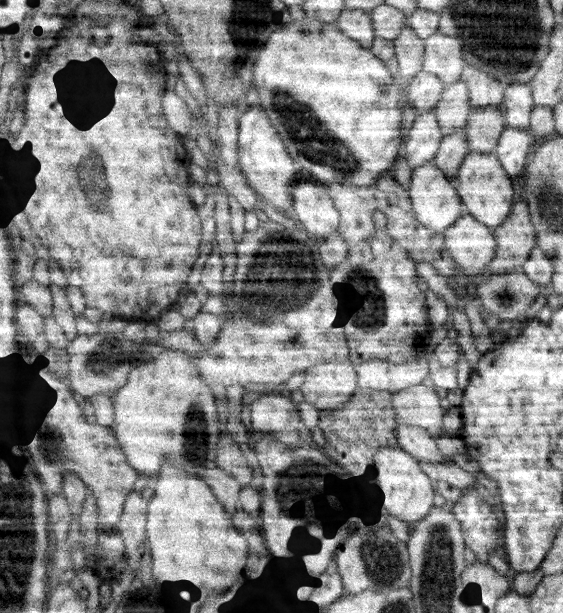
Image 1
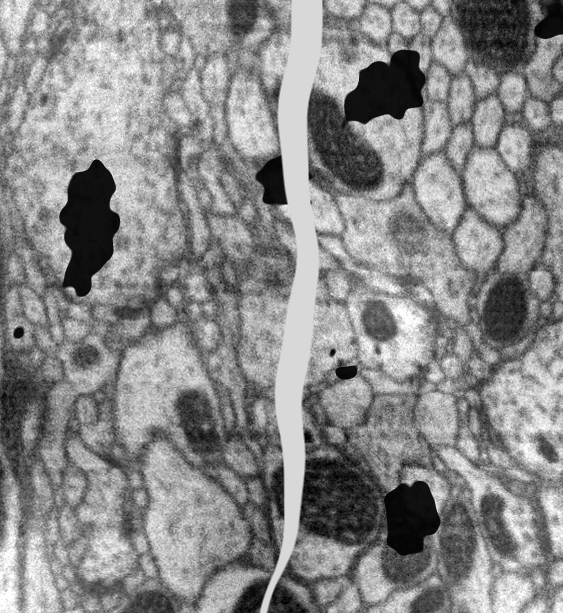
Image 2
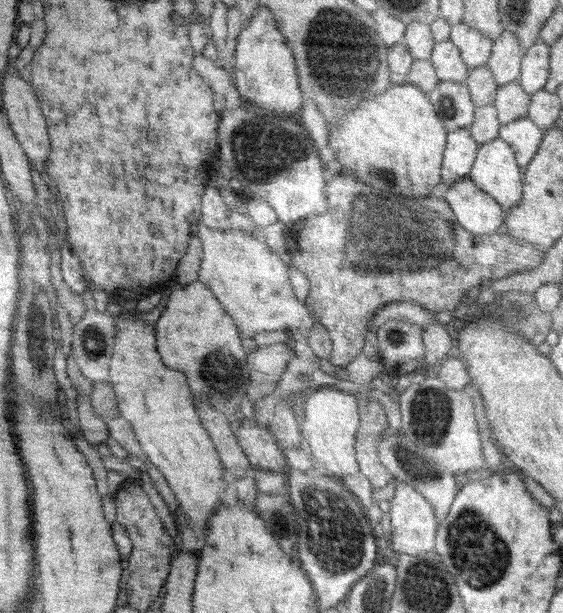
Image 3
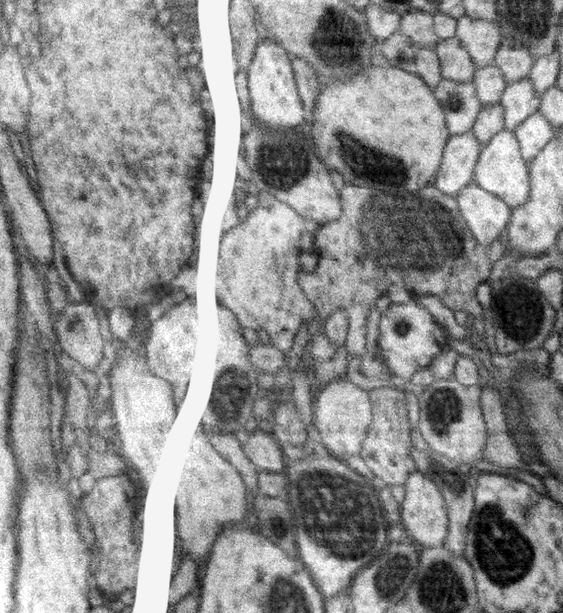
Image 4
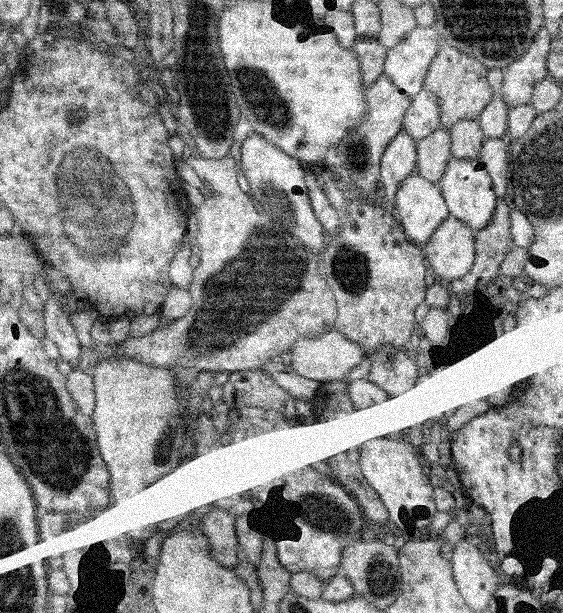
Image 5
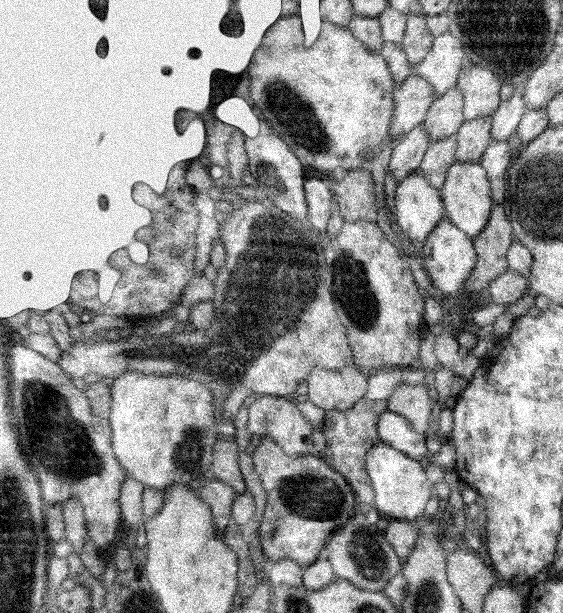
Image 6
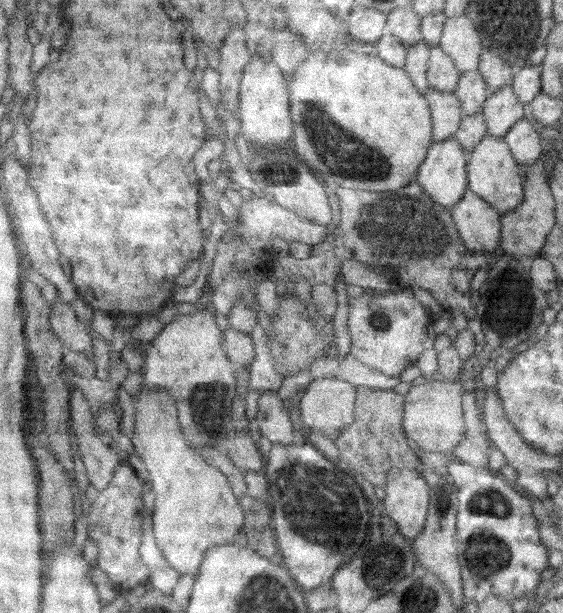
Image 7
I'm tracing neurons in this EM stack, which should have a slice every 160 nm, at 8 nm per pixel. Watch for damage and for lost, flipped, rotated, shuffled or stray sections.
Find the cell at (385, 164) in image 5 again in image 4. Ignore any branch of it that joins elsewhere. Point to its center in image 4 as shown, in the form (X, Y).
(461, 101)

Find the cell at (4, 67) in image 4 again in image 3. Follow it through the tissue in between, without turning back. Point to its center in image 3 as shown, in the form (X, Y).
(30, 124)

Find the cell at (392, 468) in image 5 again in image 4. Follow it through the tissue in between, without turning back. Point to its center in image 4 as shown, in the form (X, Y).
(425, 513)

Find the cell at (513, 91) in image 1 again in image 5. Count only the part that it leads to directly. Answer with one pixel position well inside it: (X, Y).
(494, 119)

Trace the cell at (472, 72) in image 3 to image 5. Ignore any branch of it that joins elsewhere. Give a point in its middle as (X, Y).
(424, 117)

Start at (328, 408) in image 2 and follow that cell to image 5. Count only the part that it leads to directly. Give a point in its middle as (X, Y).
(329, 359)

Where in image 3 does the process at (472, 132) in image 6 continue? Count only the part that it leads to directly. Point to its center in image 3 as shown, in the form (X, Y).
(513, 104)

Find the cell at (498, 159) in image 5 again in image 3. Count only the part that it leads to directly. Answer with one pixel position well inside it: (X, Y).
(525, 136)

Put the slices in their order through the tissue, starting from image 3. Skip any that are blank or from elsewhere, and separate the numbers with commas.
3, 4, 7, 2, 1, 6, 5

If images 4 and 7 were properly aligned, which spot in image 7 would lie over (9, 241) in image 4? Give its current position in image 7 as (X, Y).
(12, 241)

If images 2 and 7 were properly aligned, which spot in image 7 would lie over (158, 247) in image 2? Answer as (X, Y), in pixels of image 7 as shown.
(176, 256)

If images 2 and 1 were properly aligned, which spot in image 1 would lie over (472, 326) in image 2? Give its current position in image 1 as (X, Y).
(472, 315)

